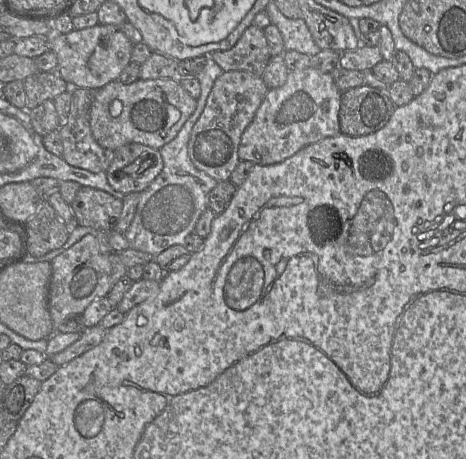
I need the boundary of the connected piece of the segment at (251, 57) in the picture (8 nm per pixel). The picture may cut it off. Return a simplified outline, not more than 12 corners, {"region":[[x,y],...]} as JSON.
{"region":[[254,24],[231,49],[211,56],[223,71],[259,77],[272,57]]}

